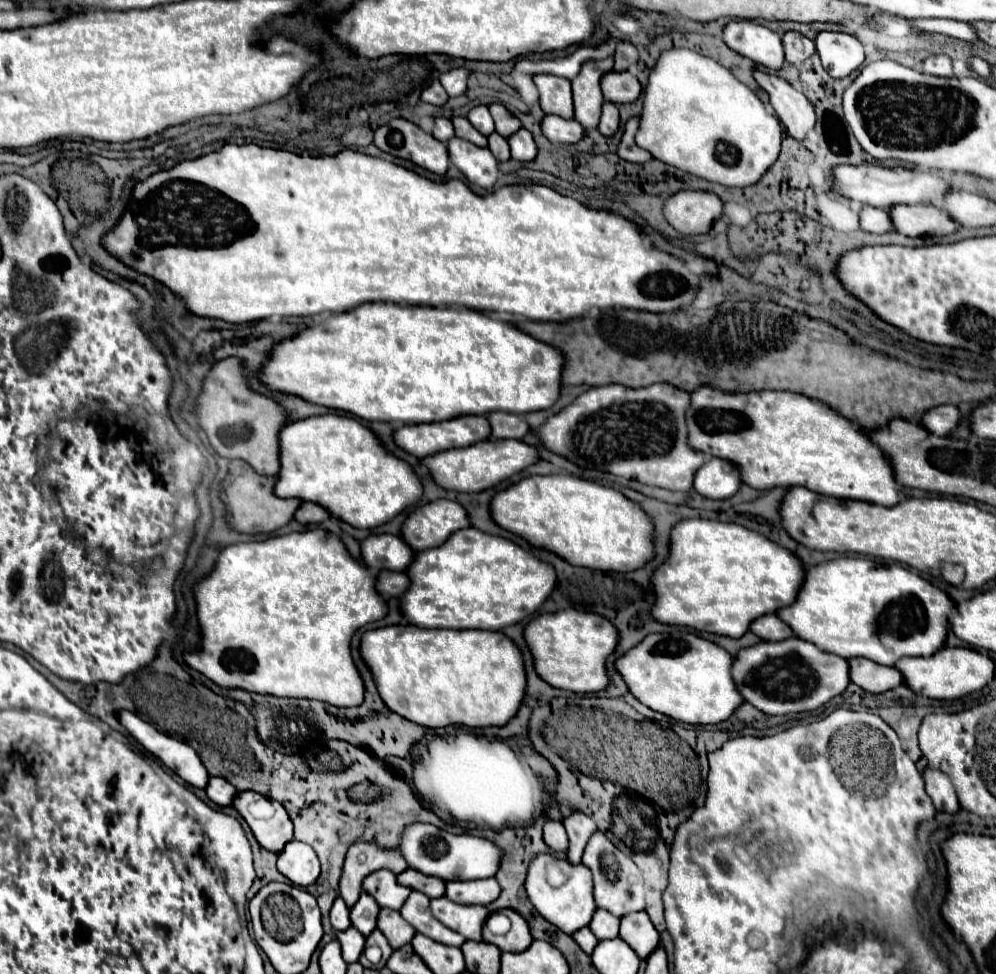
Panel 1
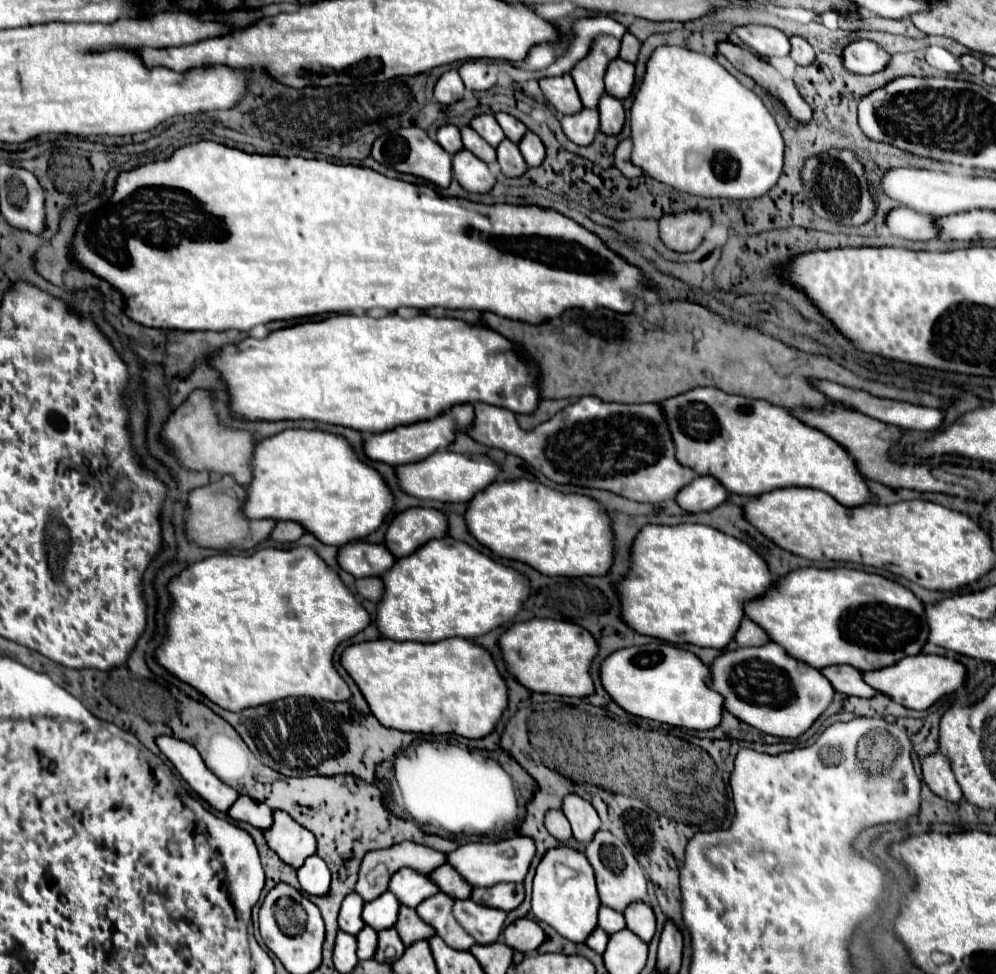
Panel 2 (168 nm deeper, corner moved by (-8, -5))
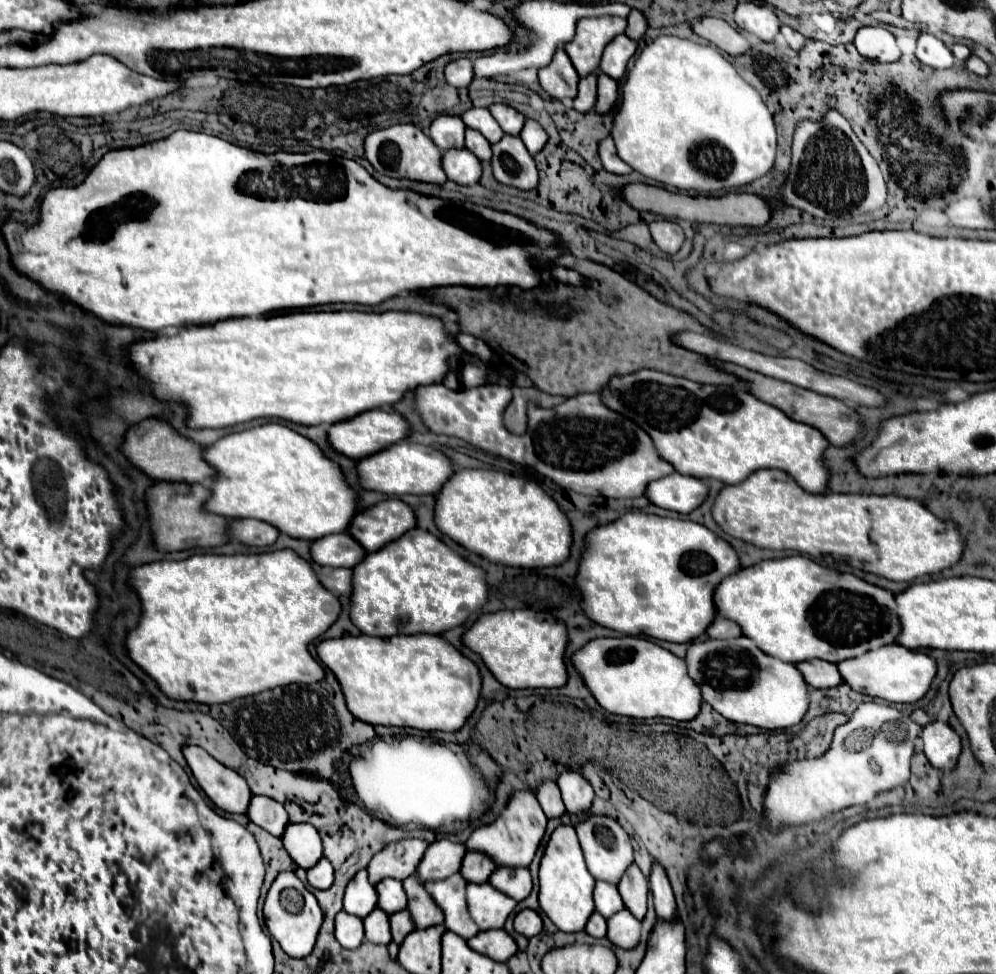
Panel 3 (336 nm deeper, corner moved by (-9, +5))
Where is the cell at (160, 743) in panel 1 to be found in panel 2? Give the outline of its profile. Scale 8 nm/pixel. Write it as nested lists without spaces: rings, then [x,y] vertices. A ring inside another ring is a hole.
[[[158,737],[156,745],[160,751],[174,763],[178,773],[186,779],[186,783],[214,809],[228,813],[228,807],[232,807],[232,801],[238,799],[238,791],[230,785],[222,783],[202,761],[200,753],[174,737]]]

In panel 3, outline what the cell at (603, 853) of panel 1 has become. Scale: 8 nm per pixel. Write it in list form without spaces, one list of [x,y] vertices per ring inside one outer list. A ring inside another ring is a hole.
[[[591,815],[587,821],[575,825],[575,831],[577,831],[577,837],[579,837],[581,849],[585,853],[589,873],[597,881],[617,885],[621,881],[621,877],[627,873],[627,869],[633,865],[633,847],[631,847],[631,839],[625,833],[625,829],[611,817]]]

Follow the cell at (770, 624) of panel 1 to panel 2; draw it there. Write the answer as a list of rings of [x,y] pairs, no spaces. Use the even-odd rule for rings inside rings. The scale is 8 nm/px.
[[[744,619],[734,635],[734,641],[738,647],[752,647],[752,645],[764,645],[768,643],[768,635],[764,629],[760,629],[756,623],[752,623],[750,619]]]

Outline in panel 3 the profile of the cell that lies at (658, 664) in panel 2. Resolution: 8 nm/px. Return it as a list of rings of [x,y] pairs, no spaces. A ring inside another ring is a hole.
[[[607,637],[593,639],[585,649],[573,655],[573,663],[583,675],[597,703],[617,715],[651,719],[669,717],[691,721],[701,711],[701,687],[687,673],[681,657],[643,637]]]

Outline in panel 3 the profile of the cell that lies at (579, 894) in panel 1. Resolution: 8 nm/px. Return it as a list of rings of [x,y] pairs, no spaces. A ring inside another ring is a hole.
[[[559,825],[545,847],[541,867],[539,867],[539,907],[547,913],[547,917],[565,933],[583,931],[591,913],[595,911],[593,905],[593,889],[595,879],[587,871],[583,851],[577,839],[577,833],[571,825]]]

